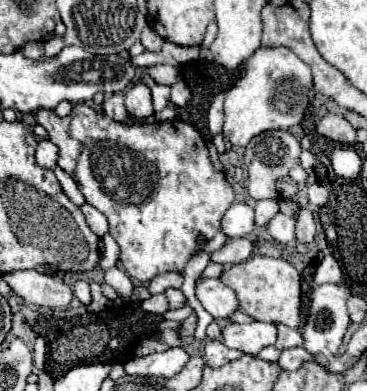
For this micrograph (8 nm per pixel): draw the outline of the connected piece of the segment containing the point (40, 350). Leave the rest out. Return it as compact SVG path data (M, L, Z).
M37 337L33 349L33 361L34 366L37 369L43 369L46 361L46 354L48 348L46 347L46 341L42 337Z

